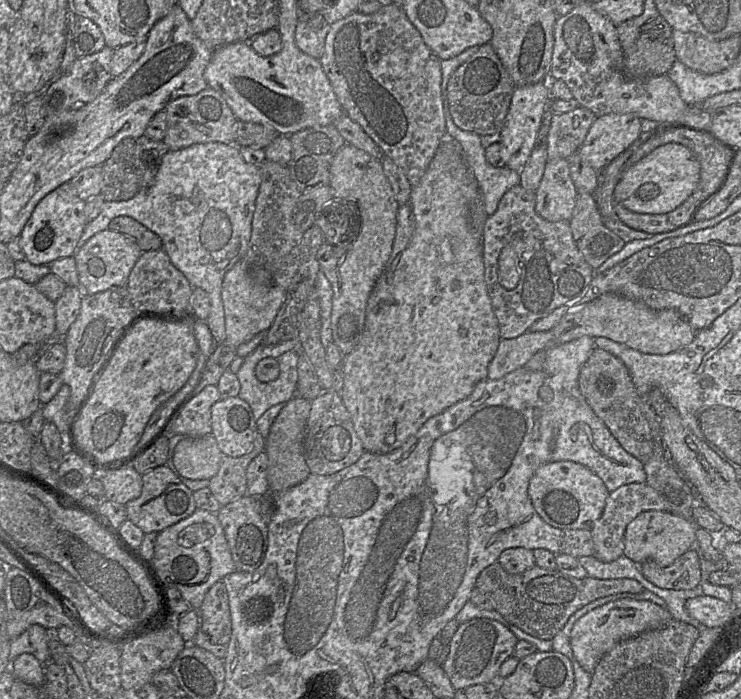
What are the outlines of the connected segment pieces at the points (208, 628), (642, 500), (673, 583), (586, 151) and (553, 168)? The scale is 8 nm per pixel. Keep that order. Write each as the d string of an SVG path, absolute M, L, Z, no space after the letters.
M222 580L217 581L207 591L198 612L200 629L210 637L212 643L227 646L232 625L228 593Z
M646 482L629 483L610 492L603 513L591 530L594 542L593 556L605 563L612 562L622 556L627 525L639 514L649 510L668 511L668 504Z
M689 549L667 567L661 567L654 561L639 565L643 576L661 589L693 590L702 580L700 557L696 549Z
M607 114L596 118L578 154L587 165L602 171L643 137L641 119L634 114Z
M568 159L547 161L536 193L536 212L550 222L570 221L577 190L570 176Z

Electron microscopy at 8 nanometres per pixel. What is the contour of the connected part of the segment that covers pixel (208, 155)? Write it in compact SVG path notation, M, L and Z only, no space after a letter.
M221 142L198 143L186 148L168 151L162 158L154 185L140 190L133 198L125 201L104 202L100 214L88 222L76 246L76 252L95 234L109 229L111 220L118 216L129 216L159 235L163 248L174 266L188 279L193 288L205 290L210 298L210 313L206 320L215 346L225 342L225 317L221 298L224 276L237 261L245 258L252 231L252 219L256 198L261 184L258 165L243 160L239 148Z

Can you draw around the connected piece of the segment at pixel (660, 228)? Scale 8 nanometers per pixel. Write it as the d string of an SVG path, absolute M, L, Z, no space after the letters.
M614 200L614 212L617 217L632 229L646 232L650 235L670 232L676 229L667 214L636 213L623 207Z

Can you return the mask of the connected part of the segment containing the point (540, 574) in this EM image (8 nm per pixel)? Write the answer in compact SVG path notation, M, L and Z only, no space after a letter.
M498 562L482 570L475 587L492 599L494 610L510 624L541 640L552 640L572 614L594 600L618 593L639 594L645 590L634 579L575 578L536 565L522 573L510 574Z

